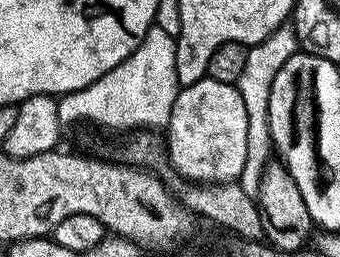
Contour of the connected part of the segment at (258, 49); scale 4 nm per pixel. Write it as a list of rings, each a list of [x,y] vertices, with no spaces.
[[[286,24],[275,28],[275,32],[267,36],[267,40],[249,47],[247,65],[243,67],[243,72],[235,84],[239,96],[243,96],[243,104],[247,107],[247,160],[243,164],[239,185],[243,188],[243,192],[247,192],[247,196],[252,199],[257,197],[261,177],[274,151],[269,131],[271,84],[275,84],[275,76],[279,76],[279,68],[283,68],[283,64],[287,64],[287,60],[291,60],[291,56],[295,56],[298,52],[297,34],[292,25]]]

